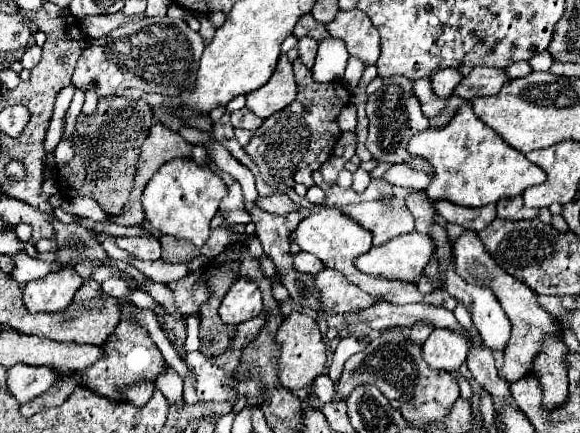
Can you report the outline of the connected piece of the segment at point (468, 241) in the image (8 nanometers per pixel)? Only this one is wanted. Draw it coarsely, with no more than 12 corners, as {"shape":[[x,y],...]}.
{"shape":[[476,231],[454,239],[464,281],[492,287],[512,323],[502,371],[528,373],[552,315],[484,249]]}

